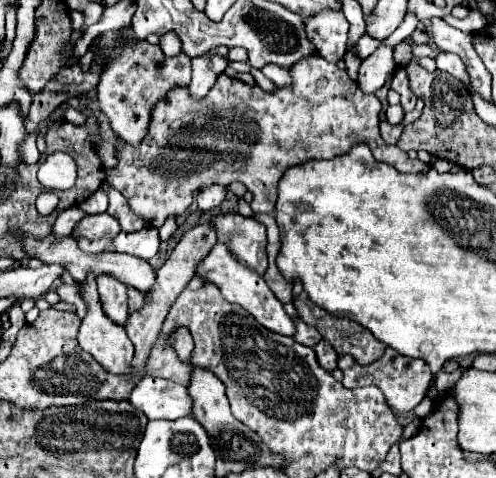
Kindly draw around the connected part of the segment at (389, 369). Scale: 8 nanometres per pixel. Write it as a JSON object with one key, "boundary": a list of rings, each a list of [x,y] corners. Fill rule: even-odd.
{"boundary":[[[386,347],[386,353],[378,361],[374,361],[370,365],[360,367],[350,355],[344,355],[344,357],[338,359],[338,367],[344,373],[342,383],[348,389],[364,387],[364,385],[376,385],[386,395],[386,401],[394,411],[412,411],[426,397],[430,381],[432,381],[430,367],[426,365],[424,359],[410,359],[410,357],[390,349],[390,347]]]}

